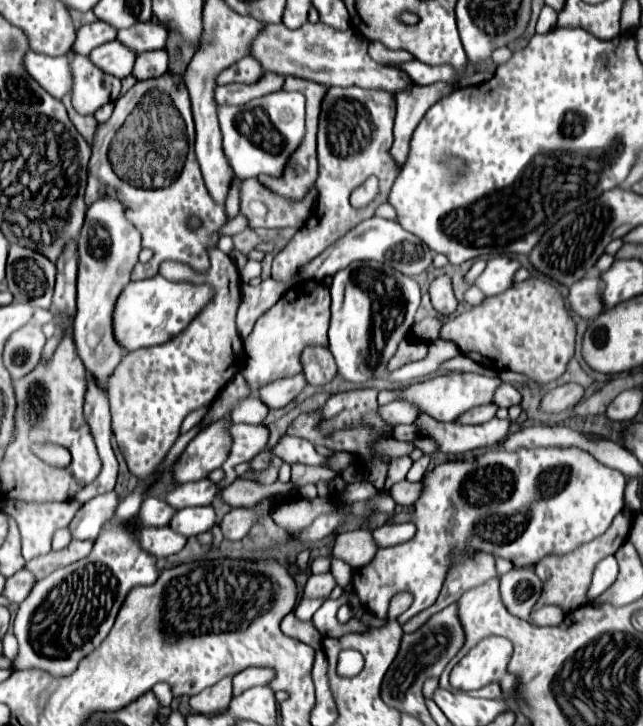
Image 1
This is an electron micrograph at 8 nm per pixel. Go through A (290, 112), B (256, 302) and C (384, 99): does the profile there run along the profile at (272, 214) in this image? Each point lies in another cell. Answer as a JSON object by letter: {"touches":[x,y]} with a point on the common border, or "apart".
{"A":{"touches":[248,176]},"B":"apart","C":{"touches":[312,212]}}

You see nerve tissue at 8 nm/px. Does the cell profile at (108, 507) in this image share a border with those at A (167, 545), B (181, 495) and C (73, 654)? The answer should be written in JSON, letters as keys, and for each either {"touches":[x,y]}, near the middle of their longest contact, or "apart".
{"A":"apart","B":"apart","C":{"touches":[102,526]}}

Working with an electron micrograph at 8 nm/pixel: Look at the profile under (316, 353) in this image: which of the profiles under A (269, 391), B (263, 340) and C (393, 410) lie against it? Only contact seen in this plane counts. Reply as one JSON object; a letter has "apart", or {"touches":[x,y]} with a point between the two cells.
{"A":{"touches":[305,377]},"B":{"touches":[304,348]},"C":"apart"}

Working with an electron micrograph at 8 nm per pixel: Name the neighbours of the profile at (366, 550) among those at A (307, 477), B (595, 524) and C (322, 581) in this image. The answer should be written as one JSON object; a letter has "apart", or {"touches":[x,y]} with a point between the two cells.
{"A":"apart","B":{"touches":[370,560]},"C":"apart"}

